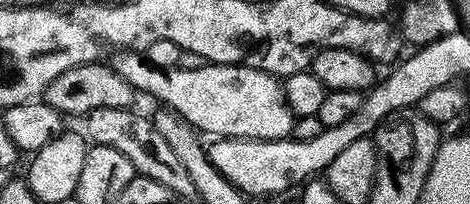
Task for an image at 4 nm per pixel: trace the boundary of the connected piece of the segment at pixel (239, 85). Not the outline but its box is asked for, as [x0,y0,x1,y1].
[108,49,292,141]

